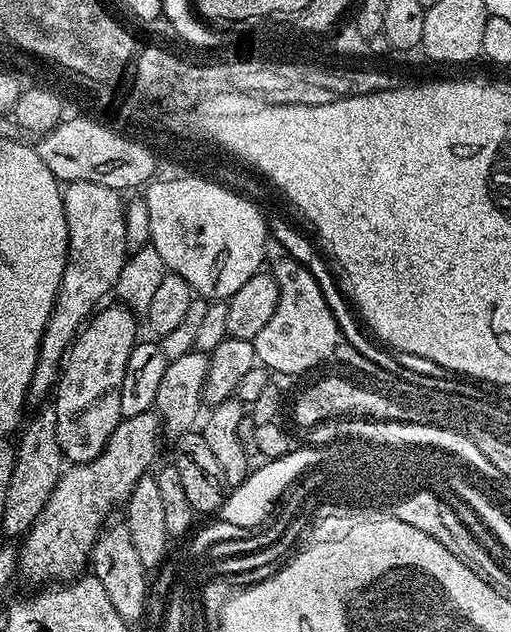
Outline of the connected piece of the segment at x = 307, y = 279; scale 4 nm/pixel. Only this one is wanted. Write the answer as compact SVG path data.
M283 258L270 264L270 274L278 282L278 306L270 322L262 326L261 332L252 341L256 359L269 373L281 372L284 376L296 376L308 372L320 363L331 361L337 344L342 340L340 327L330 314L330 306L310 270L306 270L294 259Z

